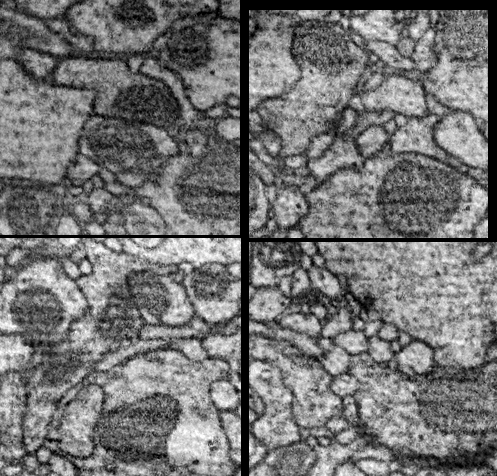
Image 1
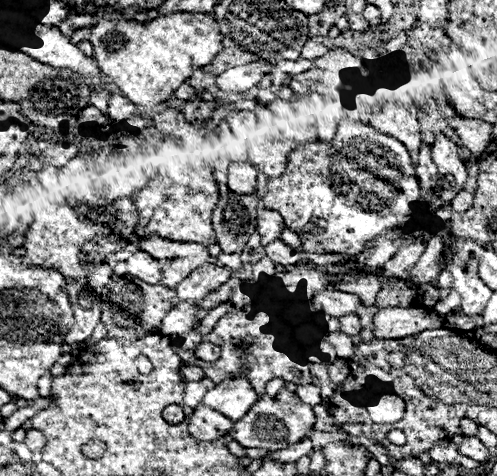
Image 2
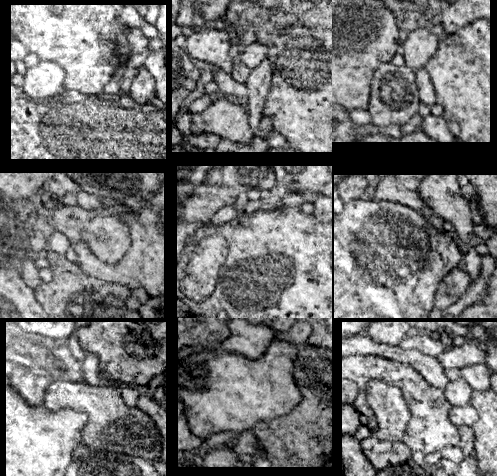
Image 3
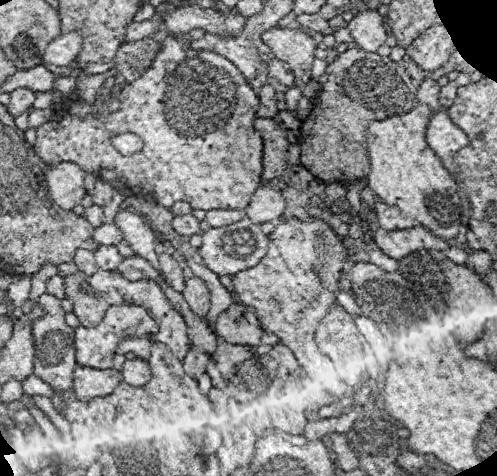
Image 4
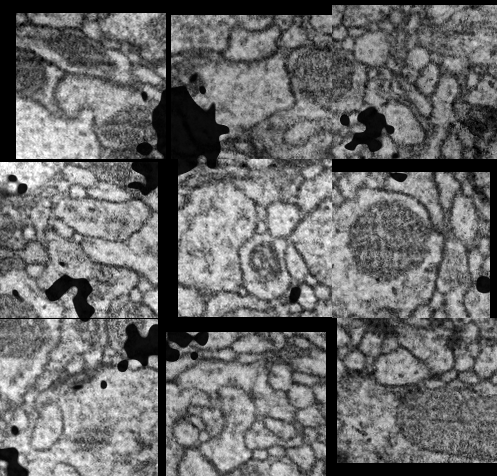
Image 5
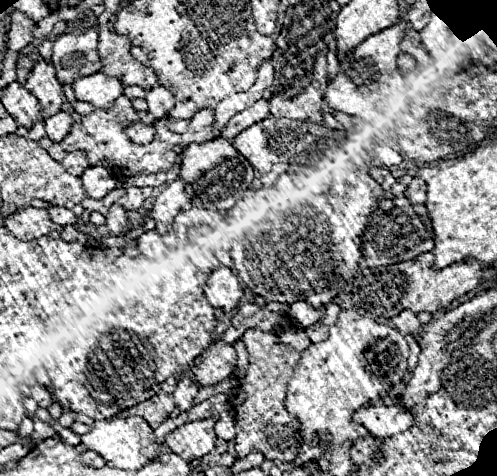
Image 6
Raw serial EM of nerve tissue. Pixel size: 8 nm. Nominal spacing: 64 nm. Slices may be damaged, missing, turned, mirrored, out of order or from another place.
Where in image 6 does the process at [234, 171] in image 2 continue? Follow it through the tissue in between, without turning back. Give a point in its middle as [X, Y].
[223, 290]

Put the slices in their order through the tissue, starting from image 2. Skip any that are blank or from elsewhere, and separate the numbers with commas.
2, 5, 4, 3, 1, 6

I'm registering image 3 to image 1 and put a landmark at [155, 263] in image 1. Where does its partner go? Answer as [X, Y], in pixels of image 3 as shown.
[117, 282]

